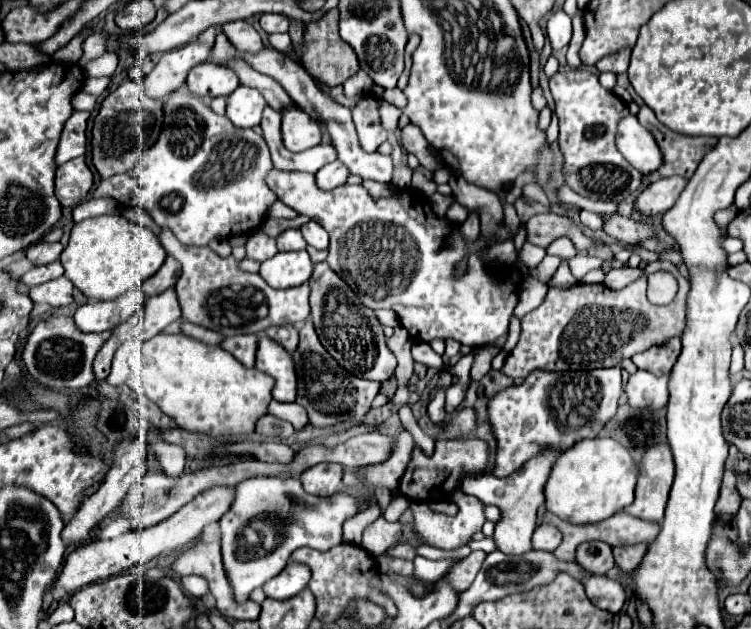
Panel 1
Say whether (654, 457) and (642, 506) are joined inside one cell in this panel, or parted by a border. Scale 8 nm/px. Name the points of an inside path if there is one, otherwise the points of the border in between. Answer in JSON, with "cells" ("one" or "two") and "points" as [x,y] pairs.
{"cells":"one","points":[[649,482]]}

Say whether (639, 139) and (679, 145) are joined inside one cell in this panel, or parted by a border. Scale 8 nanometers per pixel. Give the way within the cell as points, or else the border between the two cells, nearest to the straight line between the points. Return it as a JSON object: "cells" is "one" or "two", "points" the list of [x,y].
{"cells":"two","points":[[636,116],[640,125],[652,134],[663,157],[663,161],[657,170],[650,174],[642,175]]}

